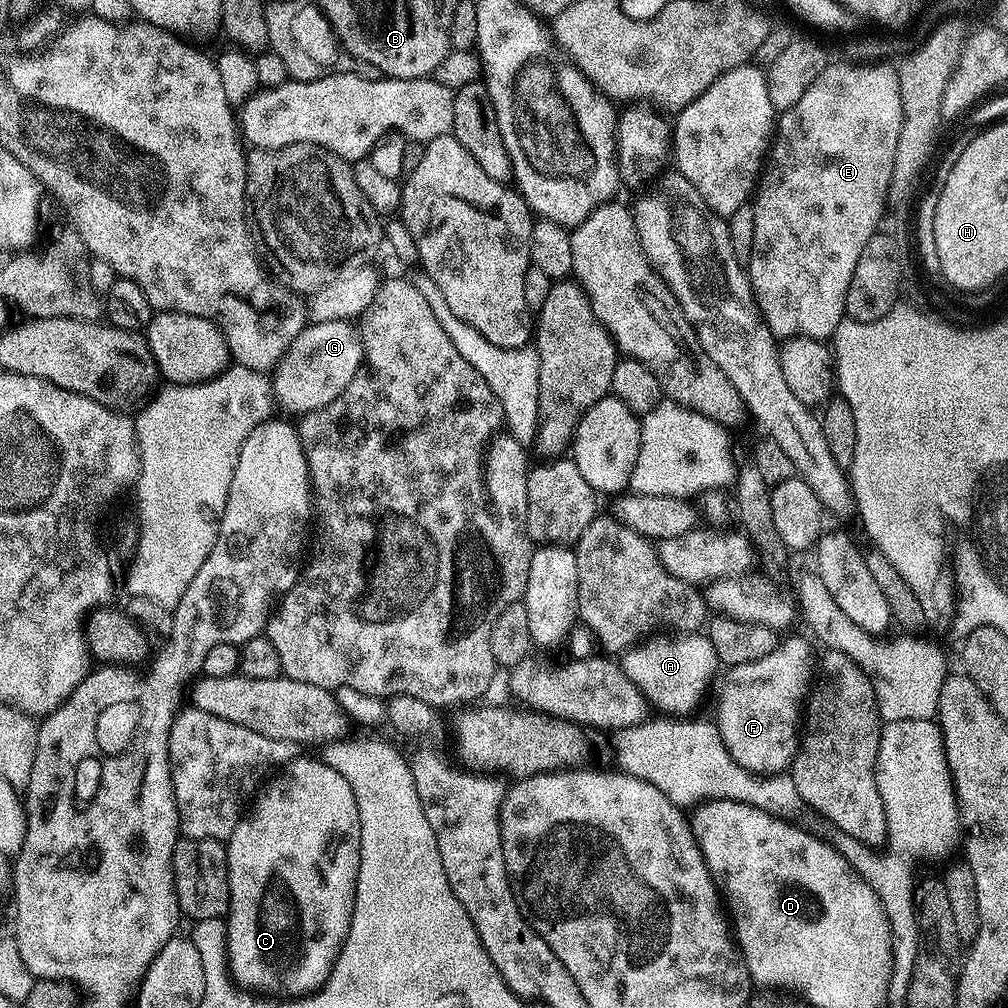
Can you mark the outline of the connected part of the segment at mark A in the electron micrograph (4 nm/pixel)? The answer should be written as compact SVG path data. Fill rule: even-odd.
M701 633L681 634L654 634L645 641L641 641L633 648L629 648L620 660L623 672L640 690L642 690L649 703L656 709L660 708L661 713L670 716L688 716L698 704L700 696L711 682L716 668L720 663L713 643L707 635Z

